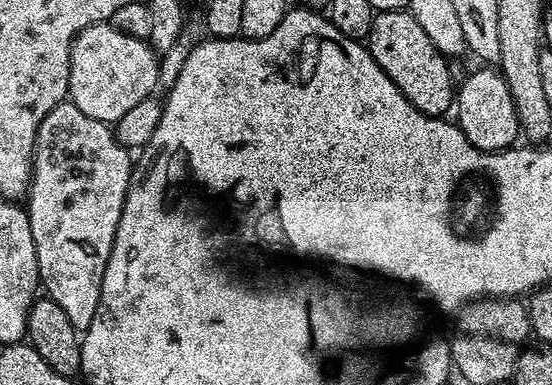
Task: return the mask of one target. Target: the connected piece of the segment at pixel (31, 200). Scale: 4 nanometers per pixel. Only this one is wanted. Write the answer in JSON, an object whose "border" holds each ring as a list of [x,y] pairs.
{"border":[[[70,102],[53,106],[37,130],[31,187],[27,190],[25,207],[33,230],[33,246],[37,250],[39,279],[42,291],[65,310],[69,322],[77,330],[85,330],[89,322],[93,322],[93,314],[97,314],[101,282],[113,248],[125,194],[131,185],[132,167],[132,153],[119,145],[112,125],[89,118],[89,114],[77,110],[77,106]]]}

